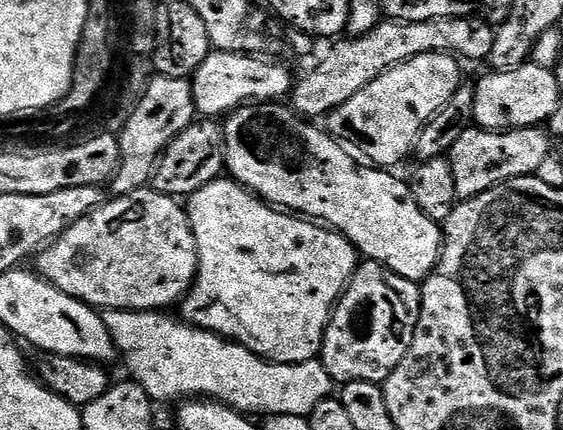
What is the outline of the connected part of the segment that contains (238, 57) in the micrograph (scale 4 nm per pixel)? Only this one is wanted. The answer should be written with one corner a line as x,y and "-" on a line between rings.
209,52
202,66
190,77
197,113
204,118
224,118
245,104
283,101
293,91
294,77
288,73
286,65
264,58
247,52

